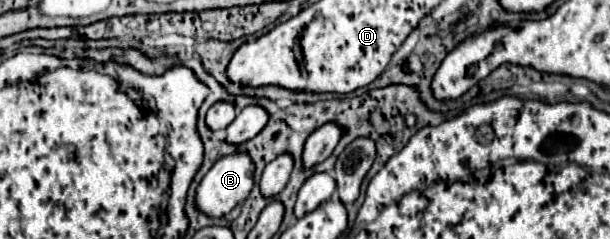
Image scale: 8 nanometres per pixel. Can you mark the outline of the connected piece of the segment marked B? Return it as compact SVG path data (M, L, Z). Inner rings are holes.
M233 154L217 160L201 180L195 194L195 208L211 218L227 216L237 204L243 204L253 188L253 162L247 154Z

